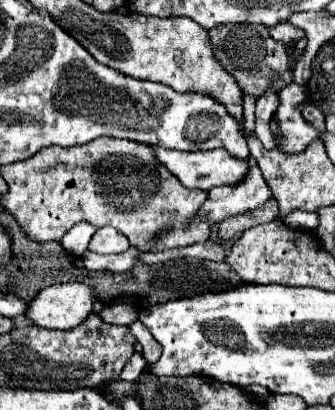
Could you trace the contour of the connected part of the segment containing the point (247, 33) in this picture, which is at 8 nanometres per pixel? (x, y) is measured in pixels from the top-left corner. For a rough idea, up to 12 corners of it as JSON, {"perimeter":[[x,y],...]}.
{"perimeter":[[254,23],[208,33],[218,61],[258,97],[292,81],[286,45]]}

